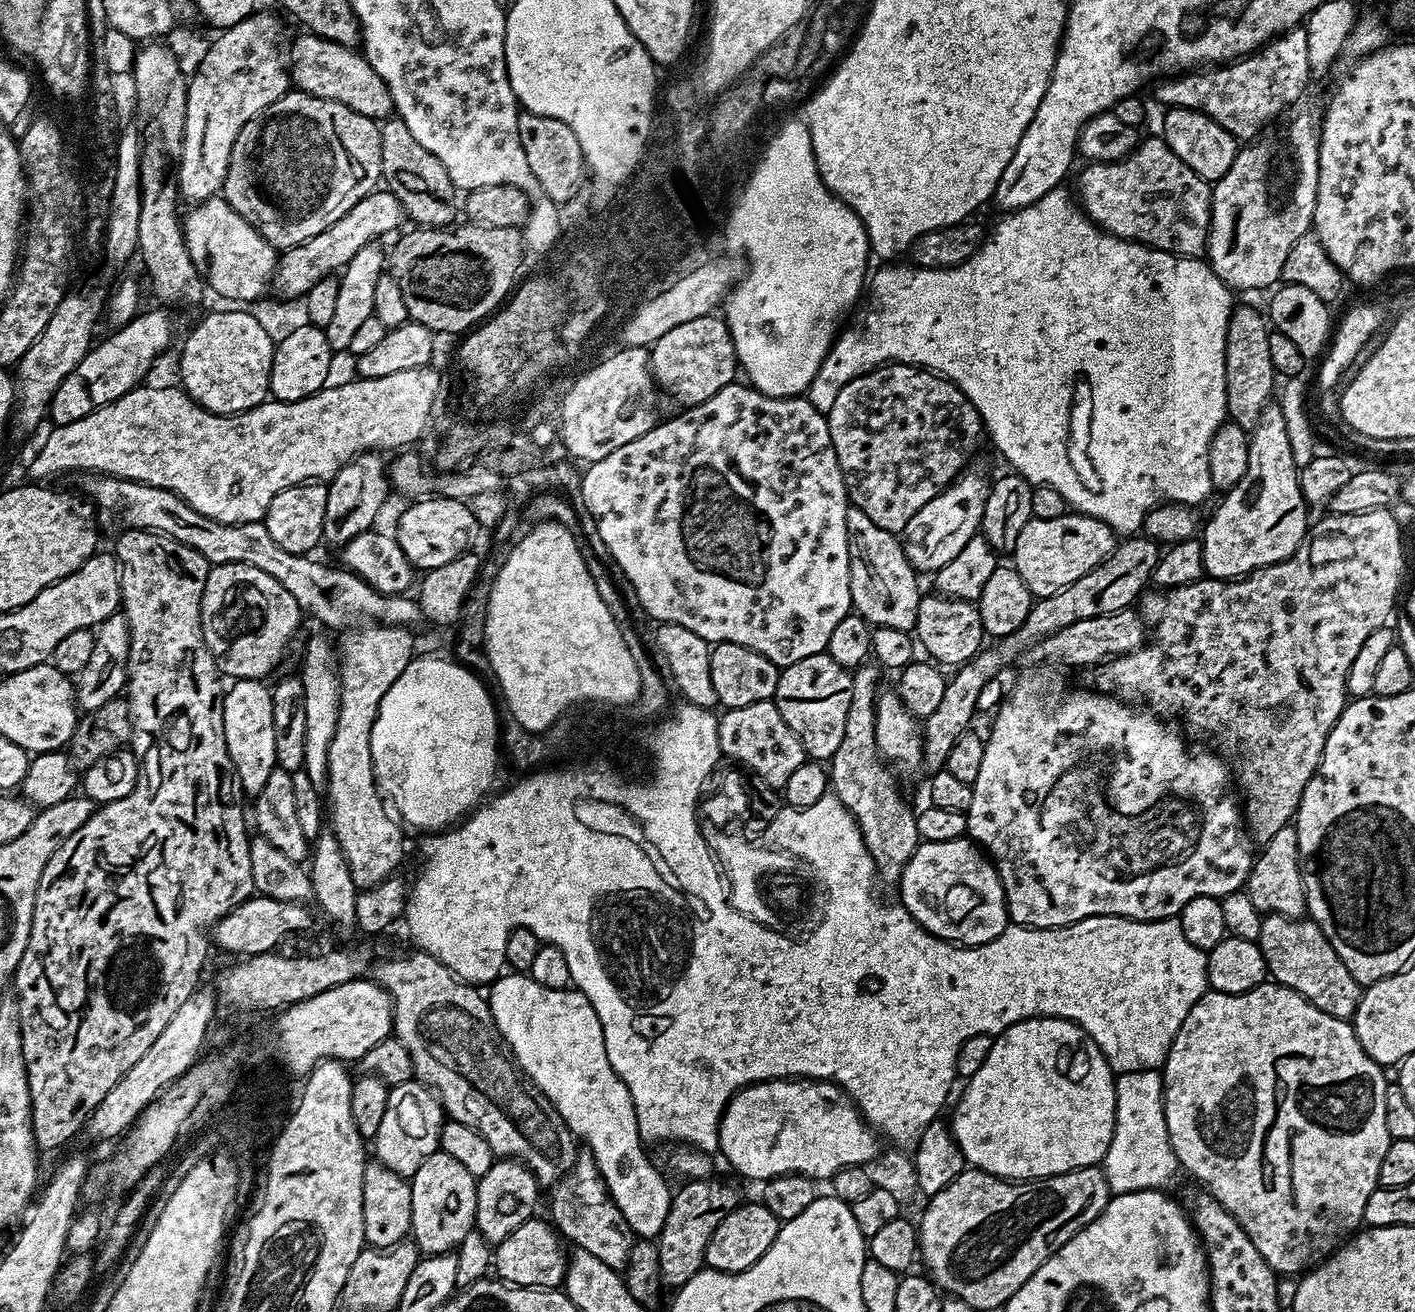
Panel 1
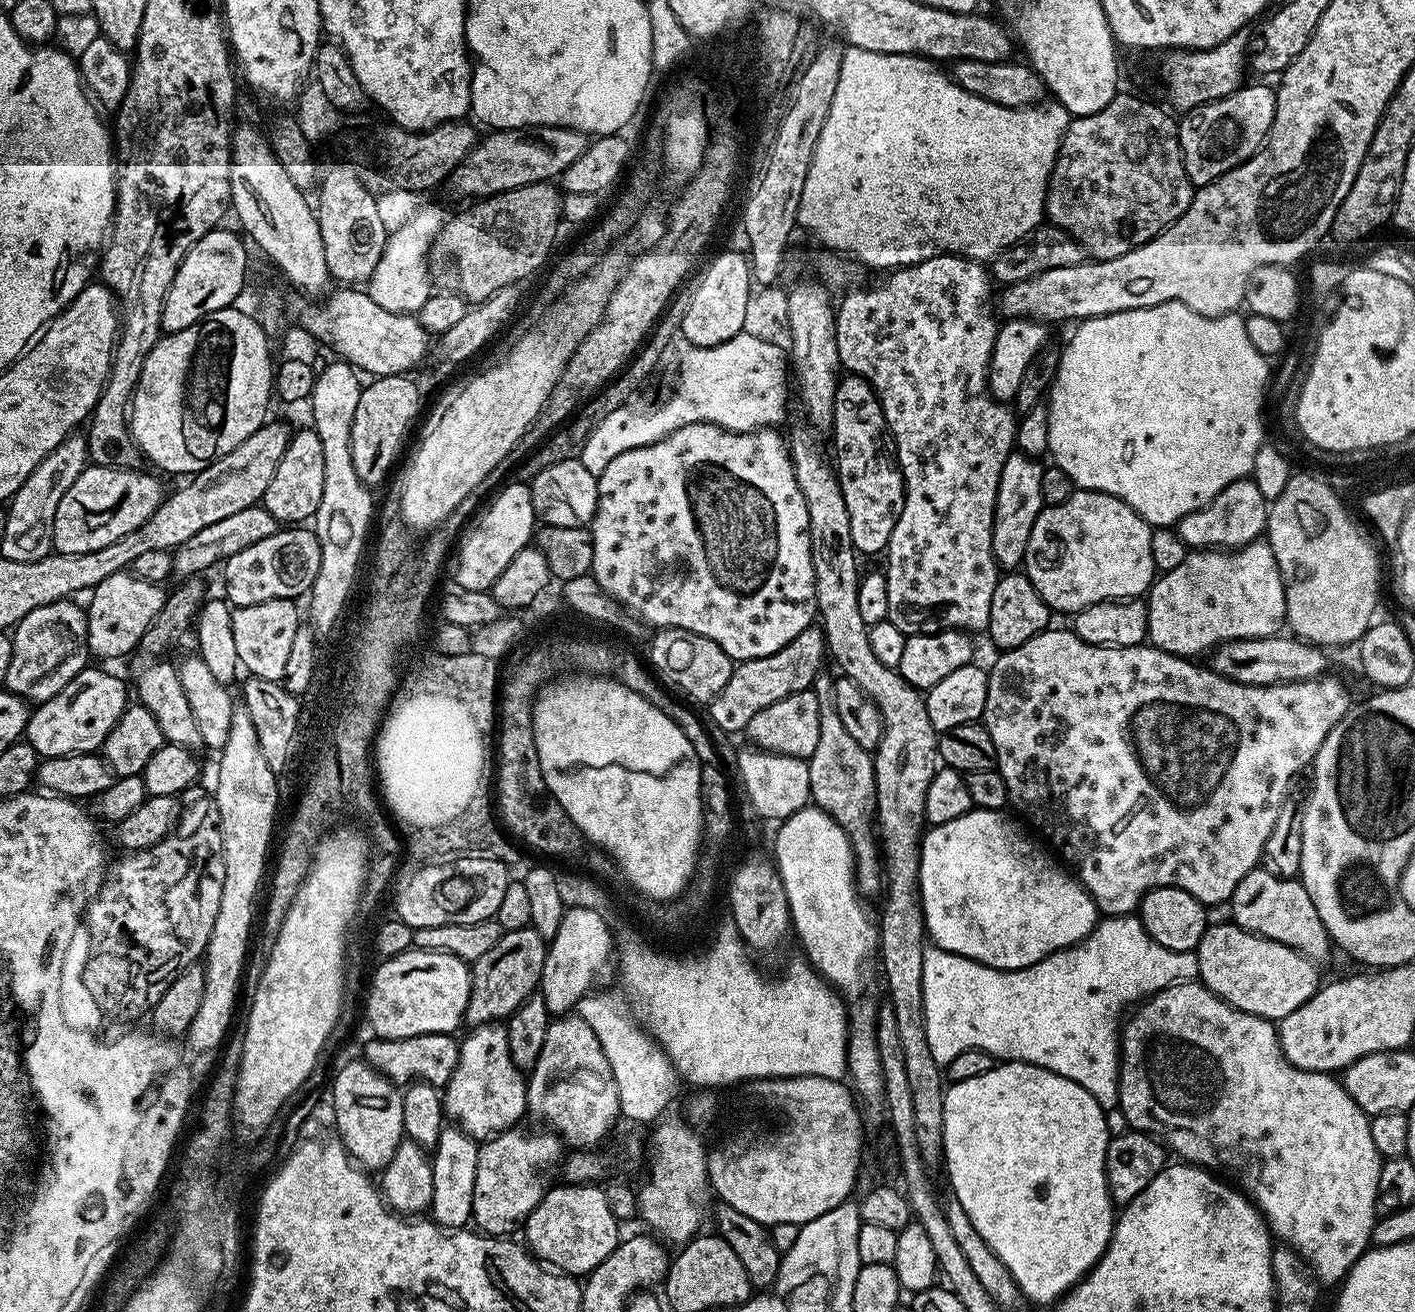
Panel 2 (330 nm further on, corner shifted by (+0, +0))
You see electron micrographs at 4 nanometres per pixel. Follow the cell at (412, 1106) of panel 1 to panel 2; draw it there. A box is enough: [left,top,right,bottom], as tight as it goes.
[443,1023,528,1140]

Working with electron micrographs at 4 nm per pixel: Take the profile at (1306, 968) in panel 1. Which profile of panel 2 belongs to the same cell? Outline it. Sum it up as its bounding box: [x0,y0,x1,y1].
[1231,866,1330,962]

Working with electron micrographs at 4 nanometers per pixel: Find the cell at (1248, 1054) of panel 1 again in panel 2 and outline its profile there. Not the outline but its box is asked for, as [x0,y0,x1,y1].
[1116,982,1384,1285]

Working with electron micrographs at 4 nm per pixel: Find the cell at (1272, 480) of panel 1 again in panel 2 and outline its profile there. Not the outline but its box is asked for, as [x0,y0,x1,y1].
[1146,538,1286,658]

